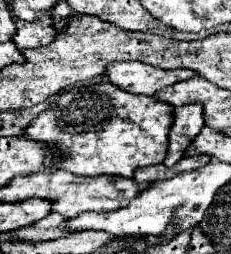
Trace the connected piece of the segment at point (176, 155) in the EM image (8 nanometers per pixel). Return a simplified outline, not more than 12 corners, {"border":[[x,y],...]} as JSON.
{"border":[[203,107],[175,109],[163,165],[175,165],[203,127]]}

